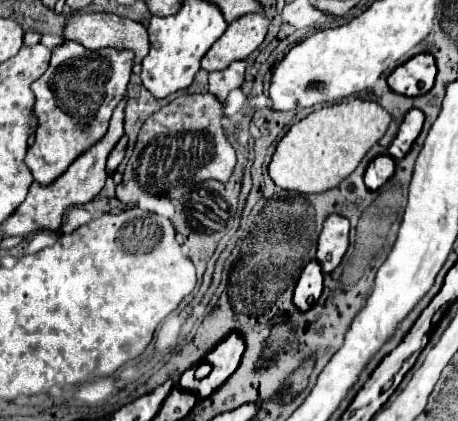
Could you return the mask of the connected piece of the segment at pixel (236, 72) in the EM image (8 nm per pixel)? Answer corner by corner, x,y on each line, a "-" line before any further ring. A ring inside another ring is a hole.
235,61
223,71
209,73
209,93
223,103
229,91
241,87
243,81
245,81
245,61

